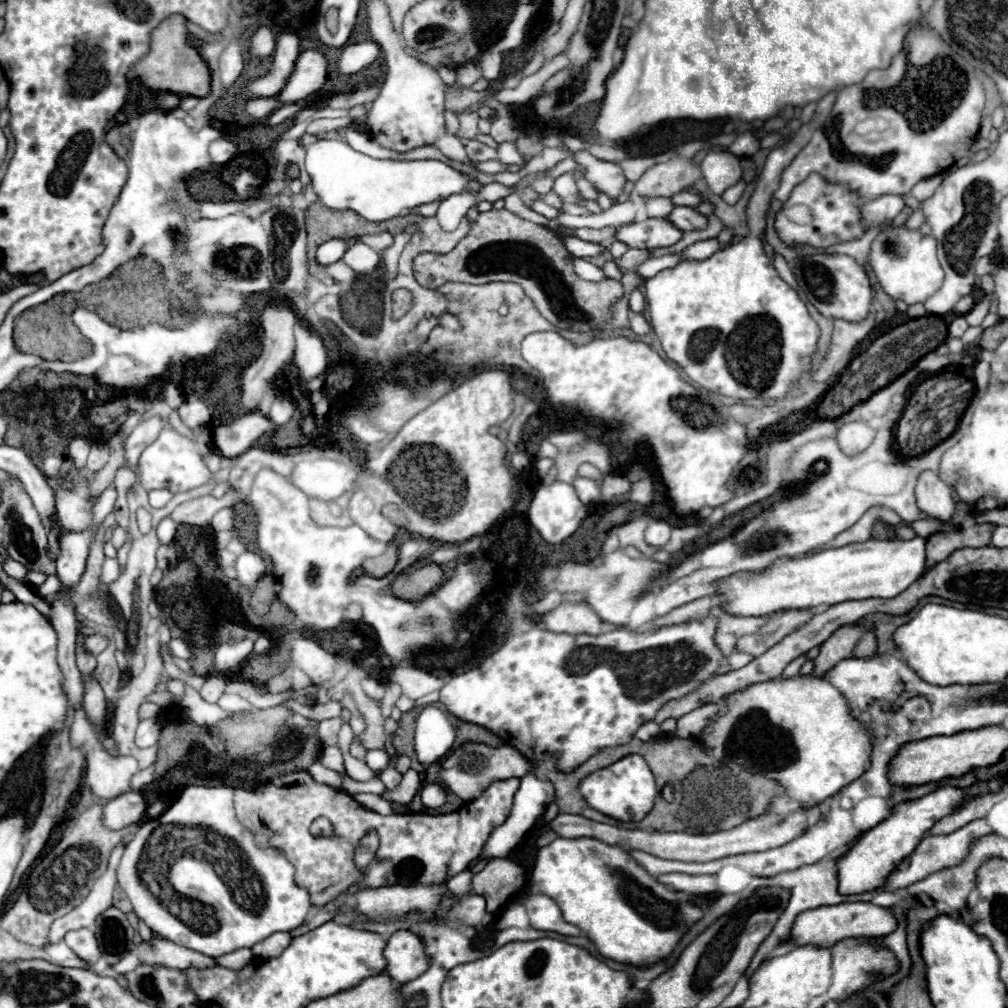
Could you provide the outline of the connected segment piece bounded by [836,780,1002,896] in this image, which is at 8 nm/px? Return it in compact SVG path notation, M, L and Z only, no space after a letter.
M1002 780L978 782L968 790L942 786L942 788L934 790L932 794L928 794L924 798L918 798L918 800L912 800L912 802L902 802L900 806L896 806L892 810L890 818L886 818L878 826L870 828L868 832L864 832L858 840L852 842L850 850L842 858L836 860L838 892L848 896L848 894L862 894L862 892L872 892L872 890L882 888L886 884L888 876L898 868L898 864L914 852L918 842L924 838L924 834L934 826L934 822L938 822L940 812L942 812L942 816L946 816L962 804L964 796L994 792L994 790L1000 788L1000 784L1002 784Z

